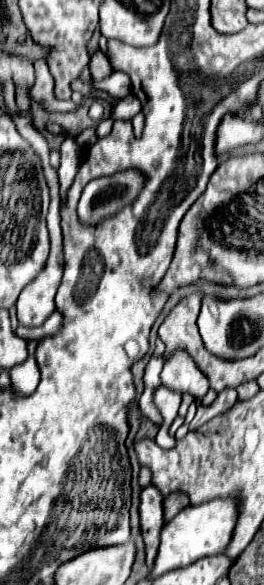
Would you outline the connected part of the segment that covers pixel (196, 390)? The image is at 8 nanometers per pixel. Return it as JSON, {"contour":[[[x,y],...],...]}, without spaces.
{"contour":[[[177,351],[167,359],[161,371],[161,383],[171,391],[191,393],[195,399],[201,399],[209,391],[207,377],[197,369],[185,351]]]}

